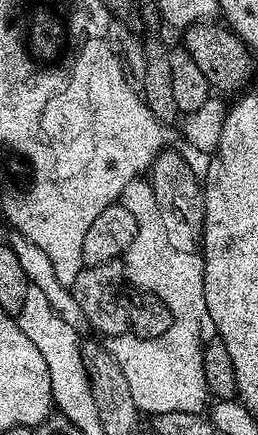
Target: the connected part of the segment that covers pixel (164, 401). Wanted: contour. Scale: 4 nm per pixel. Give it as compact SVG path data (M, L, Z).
M155 208L148 215L140 215L137 219L137 237L122 257L126 277L131 284L133 281L138 288L153 293L156 301L170 307L172 326L156 341L142 341L125 335L111 338L107 346L116 356L118 367L122 367L122 375L126 375L126 383L130 383L130 395L134 395L134 403L144 415L166 411L203 414L210 401L206 375L202 375L202 355L209 341L216 337L216 328L206 307L206 291L170 289L170 265L188 259L194 259L194 253L185 253L169 244Z

